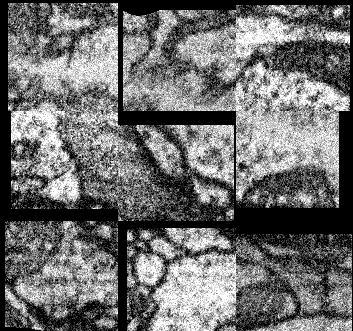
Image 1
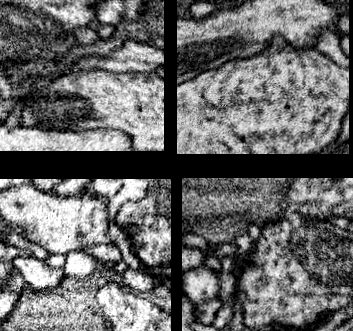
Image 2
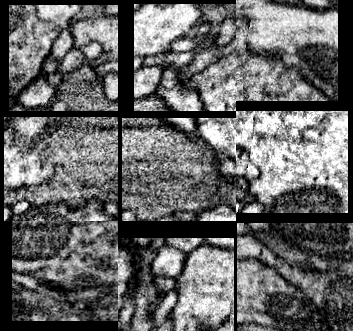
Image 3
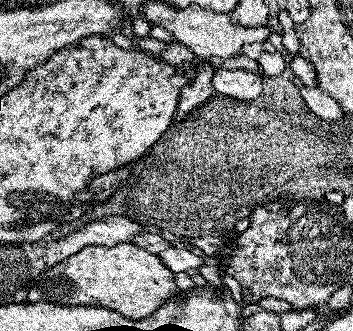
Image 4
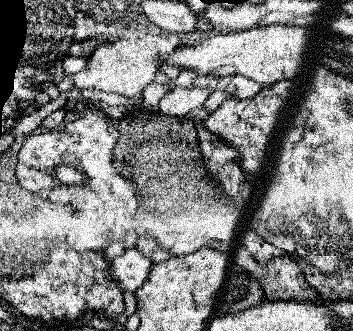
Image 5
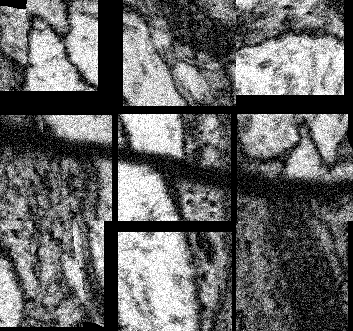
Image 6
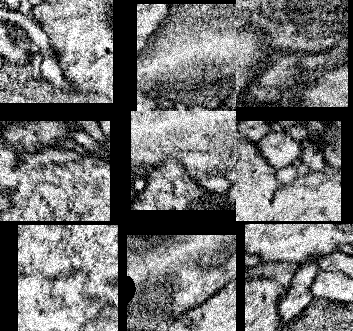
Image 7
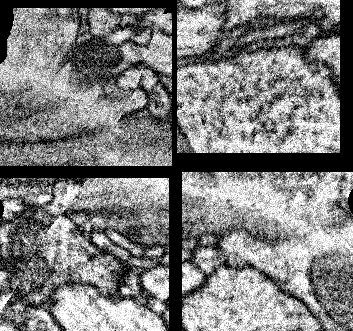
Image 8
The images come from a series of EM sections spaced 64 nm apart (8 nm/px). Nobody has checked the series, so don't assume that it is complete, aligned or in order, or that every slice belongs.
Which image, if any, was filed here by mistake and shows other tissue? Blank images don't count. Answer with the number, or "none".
6

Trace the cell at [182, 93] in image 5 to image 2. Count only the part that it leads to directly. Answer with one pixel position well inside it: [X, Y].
[38, 275]

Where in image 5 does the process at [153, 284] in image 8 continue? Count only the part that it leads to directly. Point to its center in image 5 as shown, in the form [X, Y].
[131, 271]

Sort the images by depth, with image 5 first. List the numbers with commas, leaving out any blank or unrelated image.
5, 1, 2, 3, 4, 7, 8

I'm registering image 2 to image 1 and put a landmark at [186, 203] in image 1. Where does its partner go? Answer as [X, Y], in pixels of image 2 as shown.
[152, 24]

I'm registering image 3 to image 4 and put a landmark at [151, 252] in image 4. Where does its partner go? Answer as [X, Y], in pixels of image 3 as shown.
[200, 251]

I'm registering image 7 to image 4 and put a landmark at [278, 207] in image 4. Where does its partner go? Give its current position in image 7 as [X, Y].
[171, 181]

